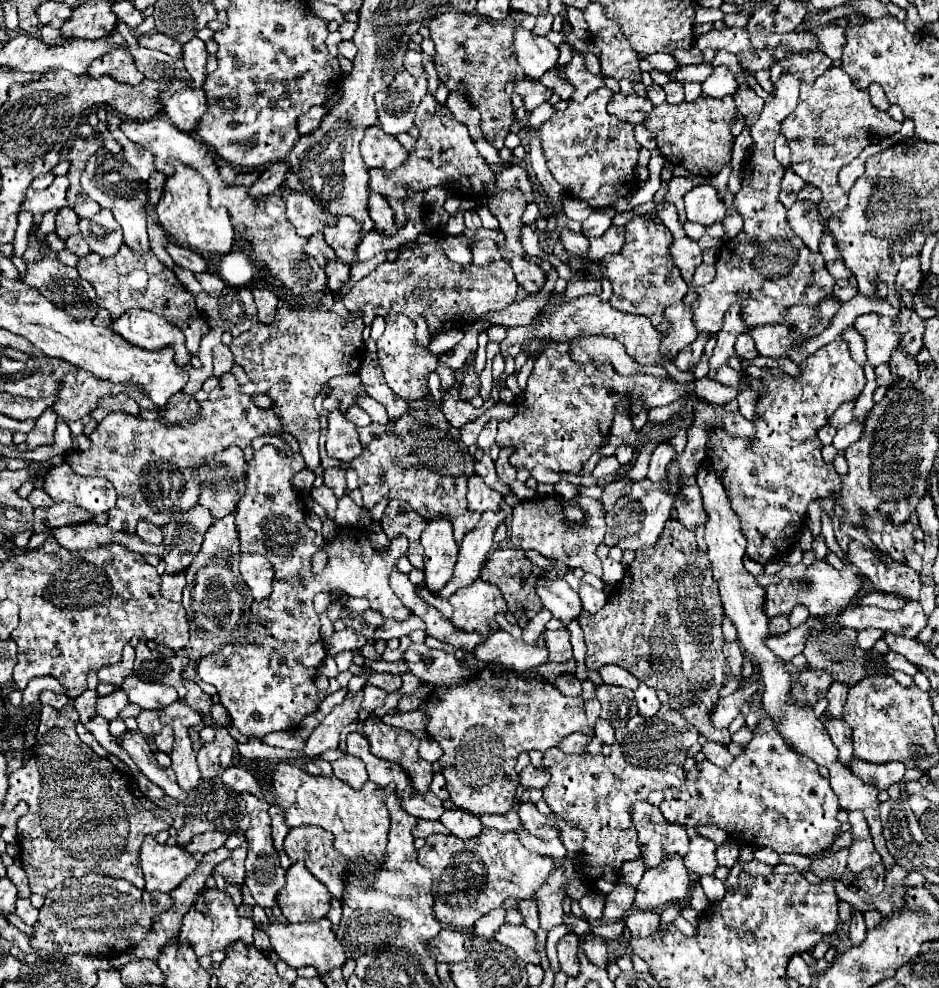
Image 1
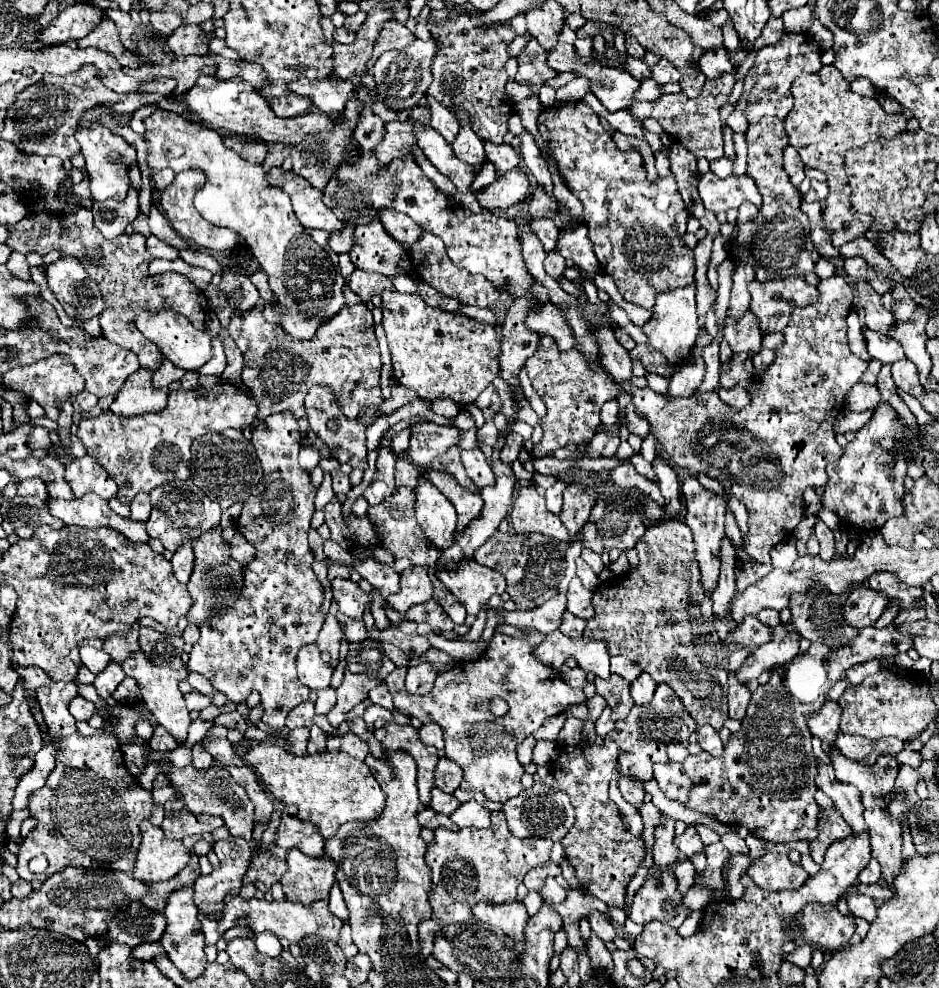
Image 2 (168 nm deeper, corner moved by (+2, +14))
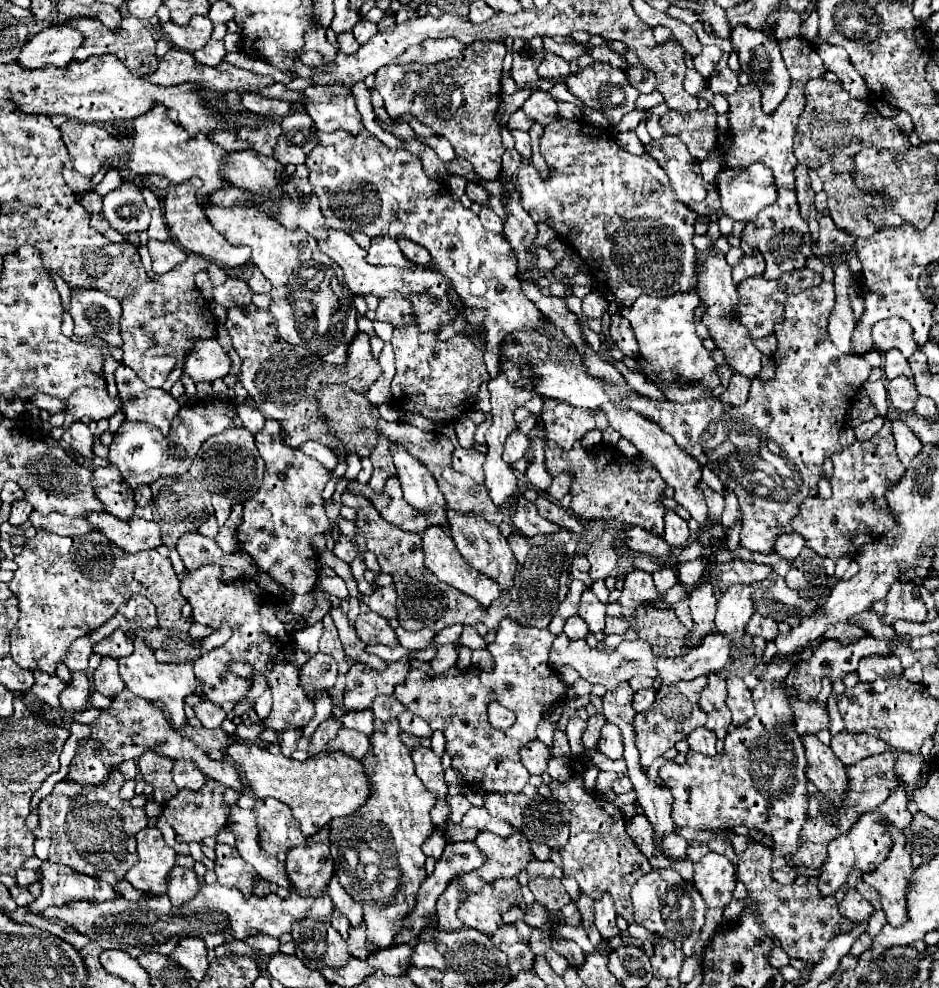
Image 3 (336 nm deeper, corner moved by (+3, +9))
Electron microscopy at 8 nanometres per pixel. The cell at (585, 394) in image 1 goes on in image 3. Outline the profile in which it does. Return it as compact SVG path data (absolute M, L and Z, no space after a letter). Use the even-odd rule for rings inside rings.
M544 398L540 418L546 422L546 440L558 442L564 450L570 450L574 442L594 428L594 410L574 408L550 398Z

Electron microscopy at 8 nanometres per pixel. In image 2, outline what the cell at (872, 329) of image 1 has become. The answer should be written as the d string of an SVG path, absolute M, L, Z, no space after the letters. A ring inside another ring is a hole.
M863 329L865 341L867 341L867 353L873 359L879 359L881 363L895 363L897 359L903 359L905 353L901 349L901 343L889 339L887 335L879 333L879 331L871 331L871 329Z

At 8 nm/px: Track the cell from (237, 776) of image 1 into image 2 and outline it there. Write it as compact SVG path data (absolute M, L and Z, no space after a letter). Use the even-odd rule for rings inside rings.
M205 737L203 743L205 743L205 749L209 749L209 753L211 753L221 765L241 765L241 763L243 763L243 759L241 759L239 755L235 755L231 743L229 743L225 737L221 737L221 739L207 739L207 737Z

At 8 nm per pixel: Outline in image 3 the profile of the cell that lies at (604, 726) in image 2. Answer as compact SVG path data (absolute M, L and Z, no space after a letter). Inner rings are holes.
M604 724L602 728L602 738L598 748L612 760L620 760L622 758L622 738L620 738L620 730L612 724Z

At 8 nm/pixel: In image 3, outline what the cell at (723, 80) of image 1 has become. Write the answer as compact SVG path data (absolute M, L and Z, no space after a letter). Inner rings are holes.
M704 46L702 52L700 52L700 56L694 58L694 68L696 68L704 78L710 78L710 74L712 74L714 66L718 64L720 56L722 56L722 48L718 48L718 46Z

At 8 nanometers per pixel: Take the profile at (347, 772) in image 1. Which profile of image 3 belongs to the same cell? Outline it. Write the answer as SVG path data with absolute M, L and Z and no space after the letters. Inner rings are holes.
M340 728L338 736L330 742L330 746L340 748L344 754L360 760L368 748L370 748L370 738L366 734L360 734L356 730L348 730L348 728Z

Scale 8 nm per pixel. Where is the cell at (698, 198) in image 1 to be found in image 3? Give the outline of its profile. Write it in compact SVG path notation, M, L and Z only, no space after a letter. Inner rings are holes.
M766 166L750 170L726 168L718 174L718 192L724 214L744 222L754 220L760 210L778 198L772 170Z

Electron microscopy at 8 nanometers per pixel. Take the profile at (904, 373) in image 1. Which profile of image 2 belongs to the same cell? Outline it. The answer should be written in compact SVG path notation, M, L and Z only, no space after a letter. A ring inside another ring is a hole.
M909 359L895 361L891 365L891 375L893 375L895 385L901 387L903 391L907 391L909 395L919 397L923 393L923 387L921 387L919 377L917 377L917 367Z

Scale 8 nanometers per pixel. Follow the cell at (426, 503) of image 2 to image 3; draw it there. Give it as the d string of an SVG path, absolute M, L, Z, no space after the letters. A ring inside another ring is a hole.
M390 444L390 454L396 464L396 476L402 484L404 498L418 512L428 510L432 504L444 506L444 496L436 486L436 480L430 476L430 470L420 462L420 458L408 454L404 446Z

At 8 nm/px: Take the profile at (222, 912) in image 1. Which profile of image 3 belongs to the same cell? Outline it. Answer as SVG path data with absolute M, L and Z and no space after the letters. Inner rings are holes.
M228 844L215 846L215 853L214 871L218 874L218 882L224 886L236 886L246 898L250 898L254 890L256 870L252 870L252 866L240 858L238 850L230 848Z

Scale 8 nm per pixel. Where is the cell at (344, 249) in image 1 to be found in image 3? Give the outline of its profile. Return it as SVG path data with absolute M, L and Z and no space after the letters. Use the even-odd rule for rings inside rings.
M386 236L372 238L372 246L368 250L366 260L374 266L386 266L386 264L394 264L394 266L400 266L400 268L414 266L404 258L404 254L398 248L398 242L394 242L392 238L386 238Z

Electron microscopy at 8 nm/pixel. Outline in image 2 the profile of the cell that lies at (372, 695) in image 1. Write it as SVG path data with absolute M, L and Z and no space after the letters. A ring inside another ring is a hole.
M379 683L377 687L373 687L369 691L369 699L375 703L375 705L381 705L385 709L393 709L393 701L391 701L391 693L387 691L387 685L385 683Z

